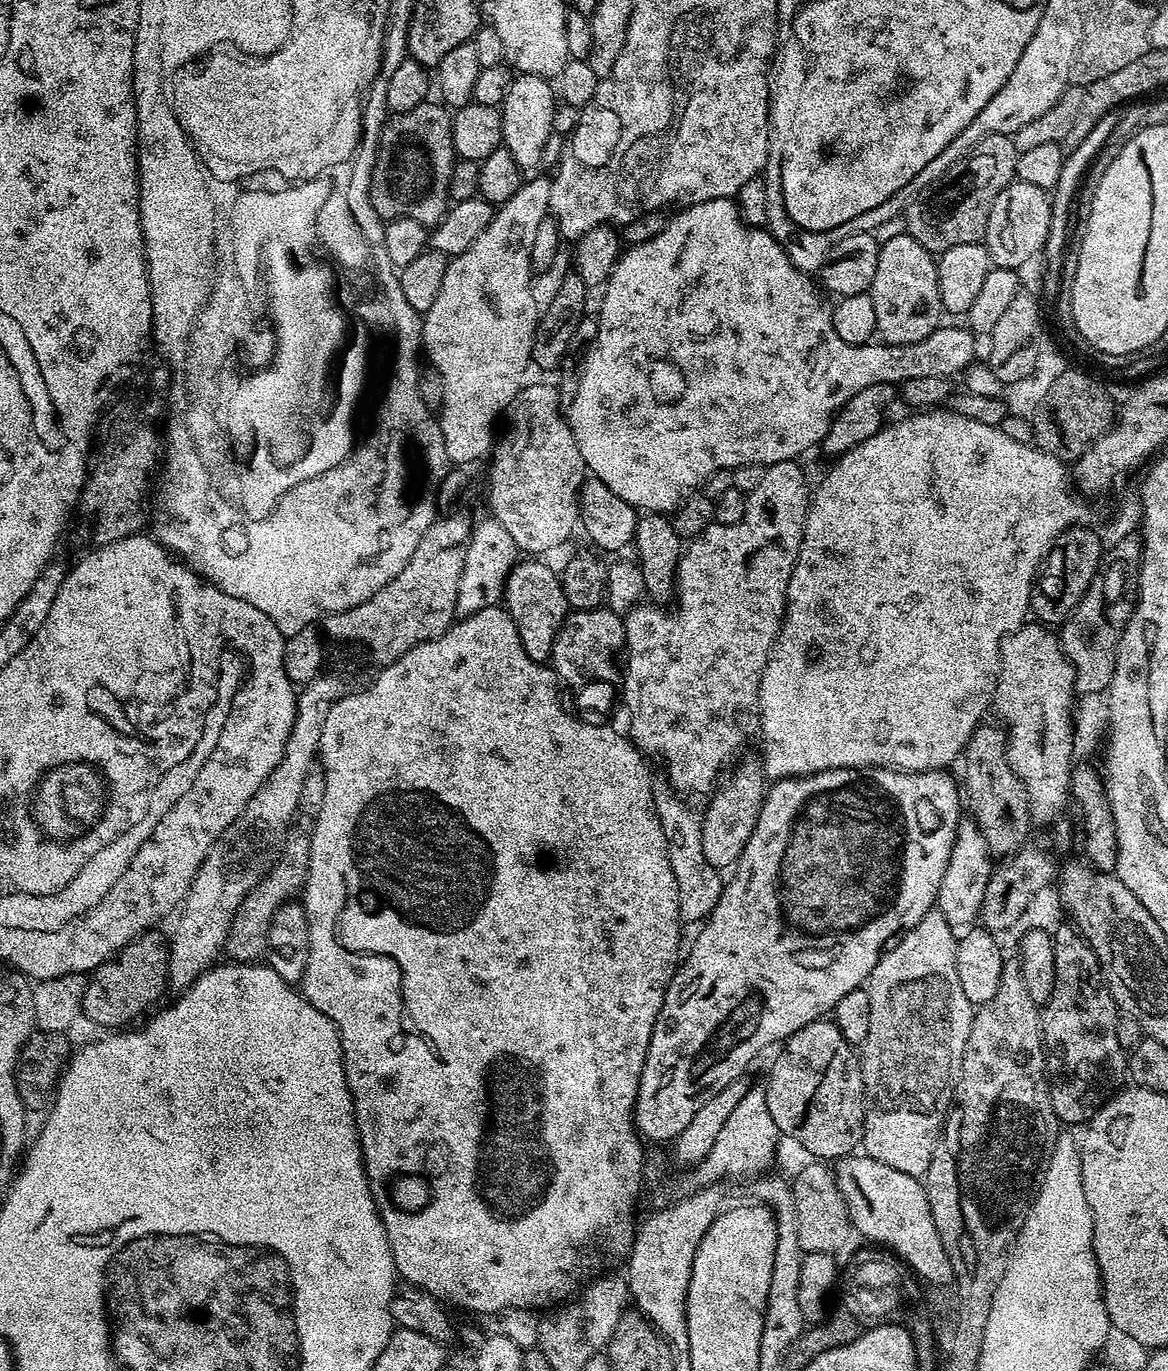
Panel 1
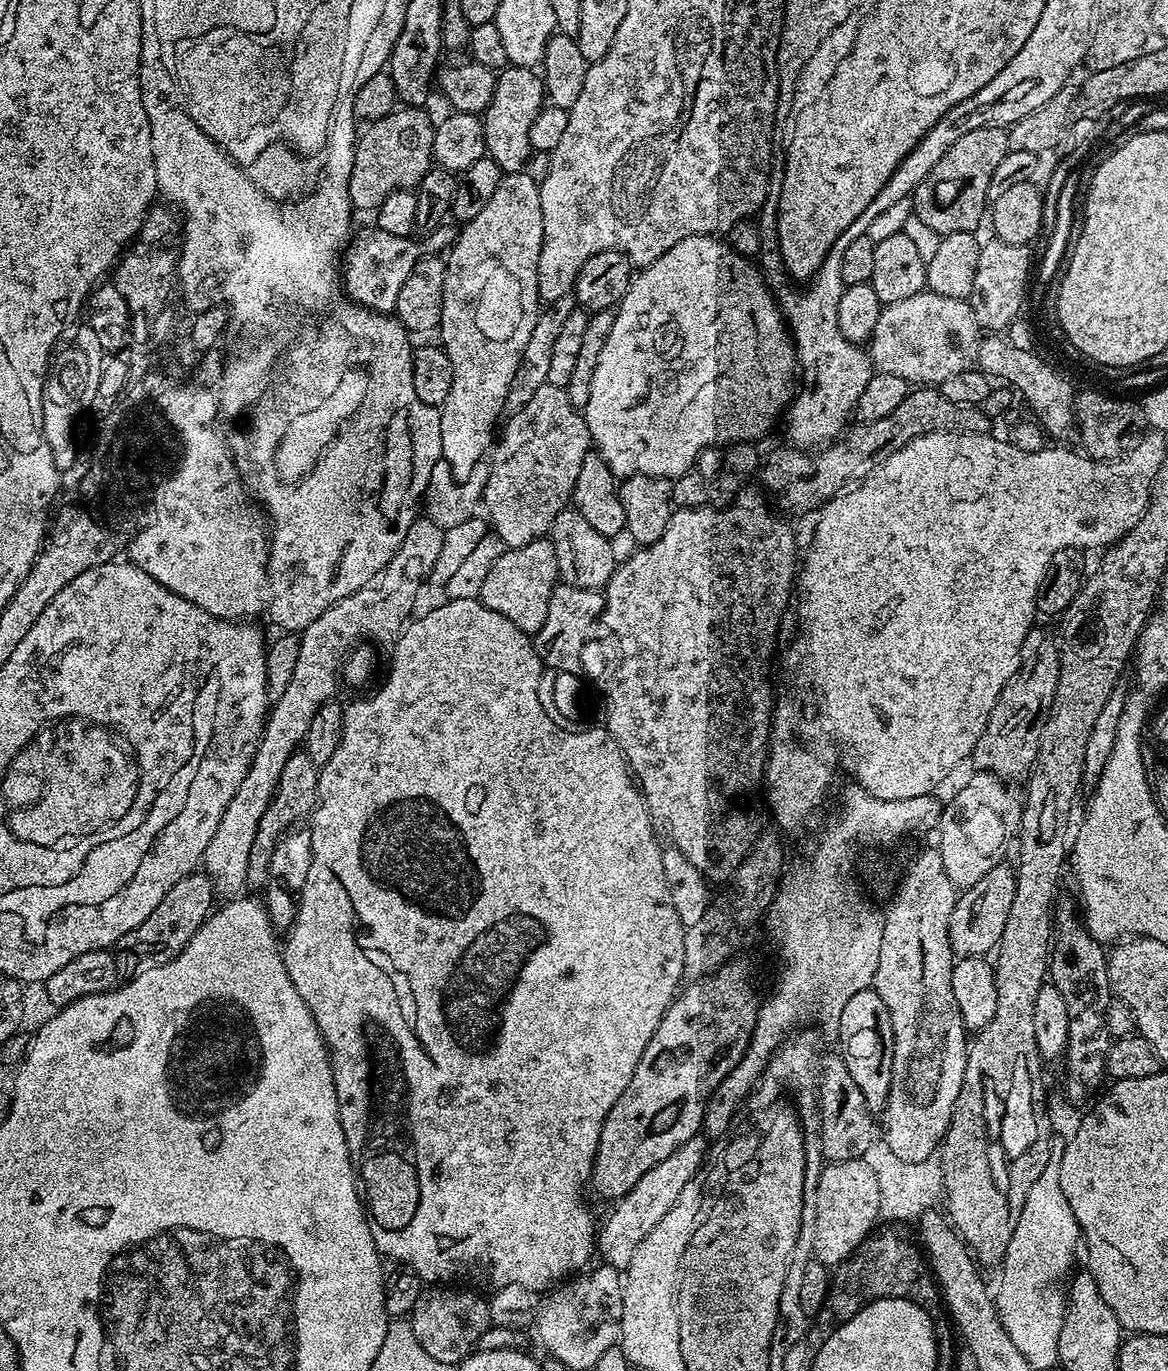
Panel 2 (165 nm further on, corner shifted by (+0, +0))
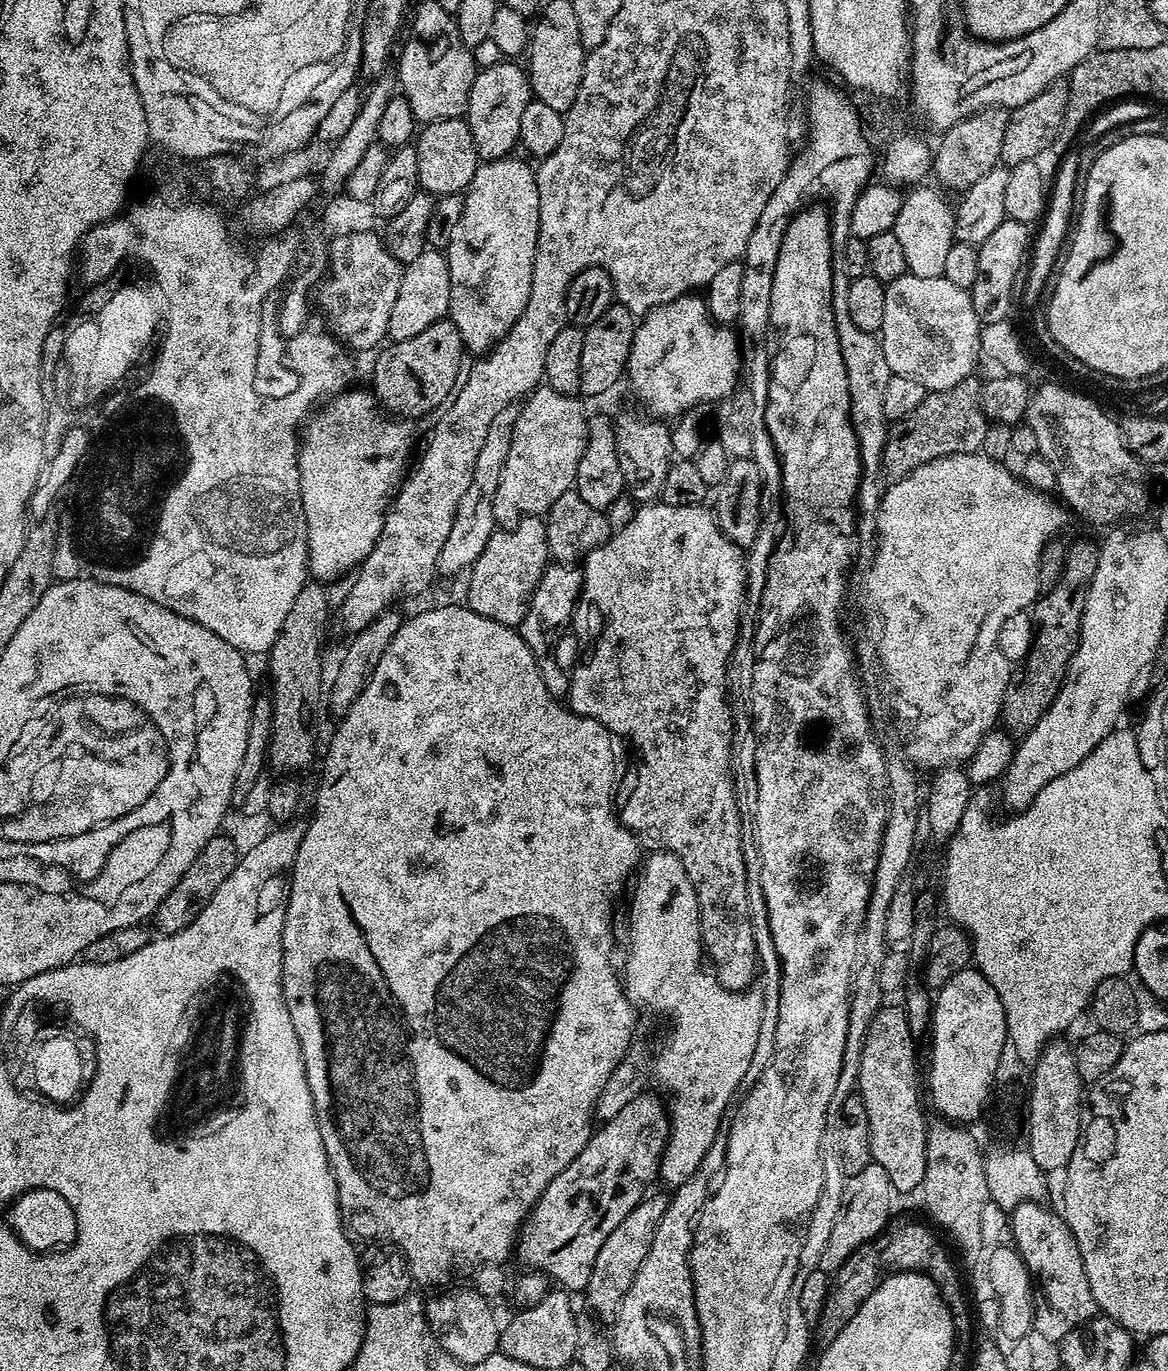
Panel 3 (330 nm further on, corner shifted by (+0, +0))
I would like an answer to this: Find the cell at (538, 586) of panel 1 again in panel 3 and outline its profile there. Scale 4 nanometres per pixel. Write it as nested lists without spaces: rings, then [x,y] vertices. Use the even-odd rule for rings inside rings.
[[[523,516],[511,528],[493,532],[490,542],[486,542],[486,550],[478,554],[467,573],[466,607],[482,614],[482,618],[494,618],[494,622],[516,628],[522,622],[530,598],[549,563],[545,521],[539,516]]]

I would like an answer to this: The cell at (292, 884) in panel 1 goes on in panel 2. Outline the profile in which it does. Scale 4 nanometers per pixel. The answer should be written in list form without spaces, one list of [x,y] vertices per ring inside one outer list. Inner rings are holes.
[[[298,750],[282,768],[282,778],[278,778],[278,786],[274,790],[274,798],[270,798],[270,806],[266,806],[266,814],[262,814],[262,822],[258,824],[258,834],[254,836],[254,846],[250,846],[250,866],[246,870],[247,887],[263,889],[268,883],[270,860],[274,858],[276,843],[292,828],[311,817],[316,809],[318,798],[318,782],[320,768],[310,762],[307,752]]]

